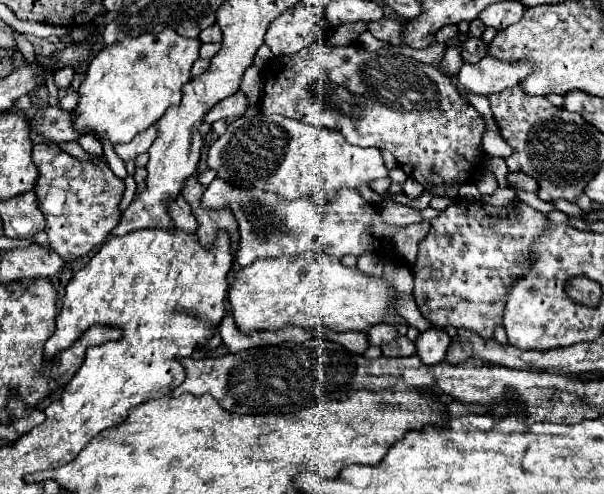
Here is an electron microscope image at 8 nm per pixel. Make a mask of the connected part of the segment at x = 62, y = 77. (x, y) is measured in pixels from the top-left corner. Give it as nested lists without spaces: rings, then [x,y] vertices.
[[[63,67],[61,71],[55,71],[55,85],[59,87],[59,91],[65,91],[75,77],[75,69],[73,67]]]

